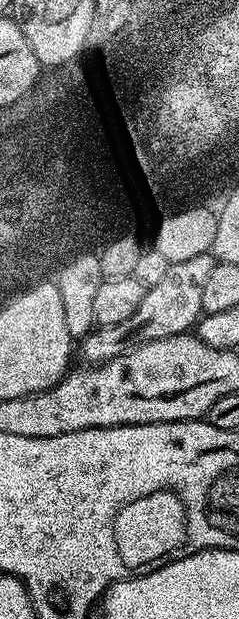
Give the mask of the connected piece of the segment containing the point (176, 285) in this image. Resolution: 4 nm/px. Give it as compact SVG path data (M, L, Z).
M211 252L198 255L194 259L177 261L169 264L159 282L153 284L148 294L142 300L141 306L132 318L126 319L121 325L105 325L93 328L87 337L83 338L84 357L89 366L103 365L105 361L113 361L125 352L131 337L137 337L137 342L157 341L173 337L179 333L187 333L199 322L204 308L202 307L202 291L210 271L214 271L217 260Z

